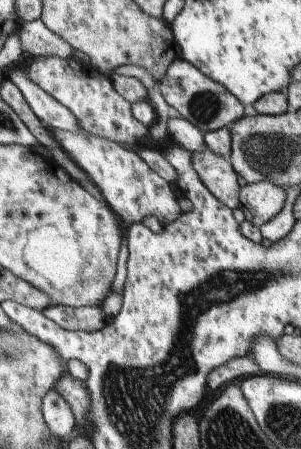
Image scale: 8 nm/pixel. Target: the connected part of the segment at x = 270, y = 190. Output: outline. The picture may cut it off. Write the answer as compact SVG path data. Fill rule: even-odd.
M258 181L241 186L238 198L245 220L260 228L283 208L285 194L281 186Z

